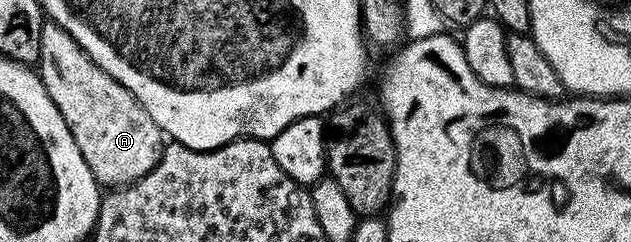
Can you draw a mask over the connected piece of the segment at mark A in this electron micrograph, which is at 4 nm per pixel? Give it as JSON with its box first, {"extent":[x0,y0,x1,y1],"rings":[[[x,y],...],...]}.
{"extent":[37,21,165,189],"rings":[[[50,21],[44,22],[41,29],[37,74],[53,105],[65,117],[65,125],[69,125],[69,133],[73,133],[85,165],[89,165],[100,185],[107,189],[126,187],[158,165],[165,136],[153,117],[105,69],[95,64],[65,29]]]}

